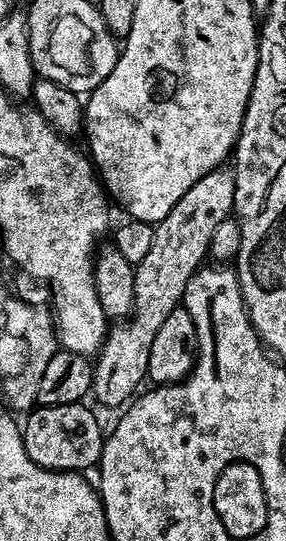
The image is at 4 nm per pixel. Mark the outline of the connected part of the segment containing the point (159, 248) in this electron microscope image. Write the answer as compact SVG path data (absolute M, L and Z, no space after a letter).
M221 168L219 170L211 170L206 172L206 176L202 176L202 180L198 180L198 184L194 184L194 188L190 188L190 192L186 192L186 196L182 196L182 200L178 200L178 204L174 204L174 208L170 208L170 212L161 222L155 223L154 241L150 244L150 252L146 252L146 256L142 256L142 260L135 263L136 275L134 276L134 308L127 318L117 321L115 325L109 329L104 335L104 343L100 346L100 353L95 355L94 365L92 368L92 394L104 406L120 406L123 407L141 389L140 381L143 383L148 376L148 365L150 364L150 344L154 344L154 336L158 336L158 328L162 328L162 323L166 321L166 316L170 316L170 312L174 312L176 306L181 305L184 293L186 292L186 284L196 275L197 270L205 265L206 259L209 257L208 245L214 236L218 224L222 224L222 220L226 220L234 210L234 184L236 183L236 175L231 169Z

